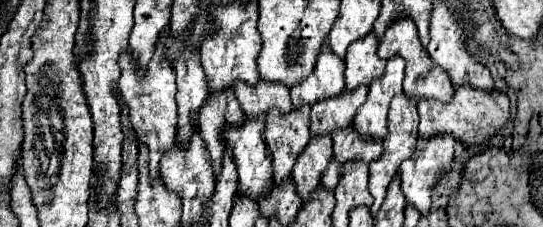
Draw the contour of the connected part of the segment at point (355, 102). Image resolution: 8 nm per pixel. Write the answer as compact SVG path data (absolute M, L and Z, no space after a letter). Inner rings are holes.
M357 86L355 90L341 92L341 96L313 104L311 106L311 134L347 128L353 122L357 108L365 102L365 96L367 96L367 86Z

